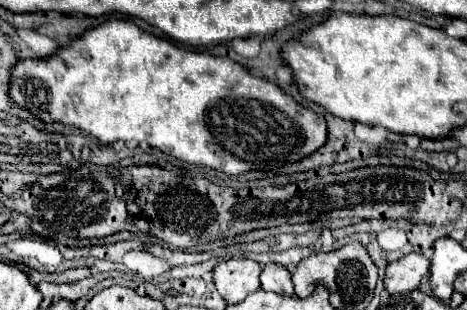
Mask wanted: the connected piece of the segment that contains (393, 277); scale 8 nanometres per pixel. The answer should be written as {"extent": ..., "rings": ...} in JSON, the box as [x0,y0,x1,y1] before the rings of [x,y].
{"extent":[384,254,430,294],"rings":[[[408,254],[396,262],[390,262],[384,272],[384,288],[390,294],[412,292],[418,288],[418,282],[428,274],[430,260],[424,254]]]}

